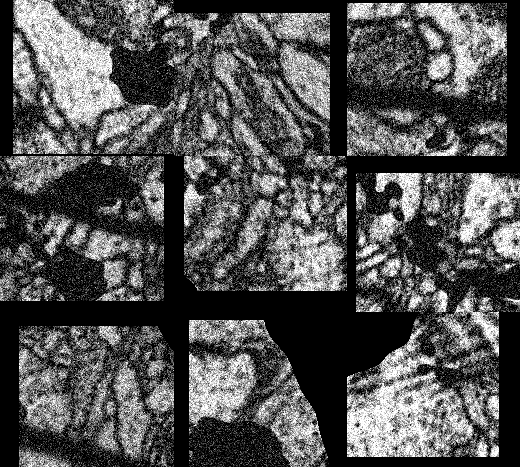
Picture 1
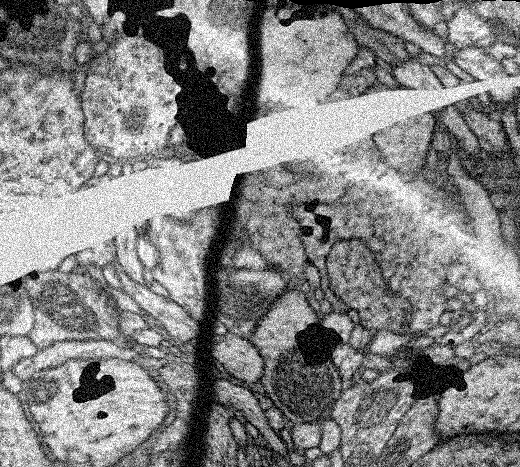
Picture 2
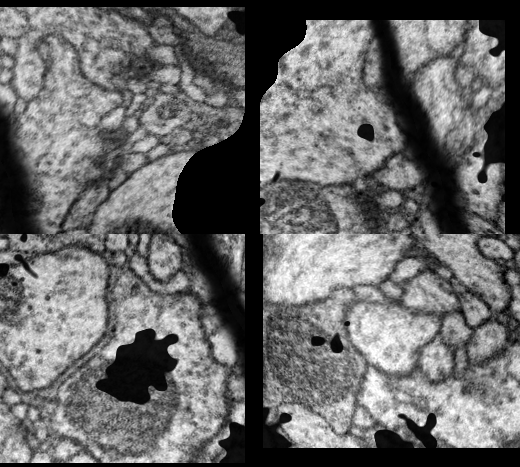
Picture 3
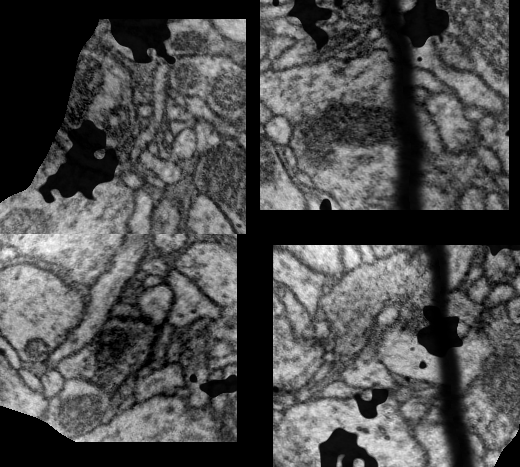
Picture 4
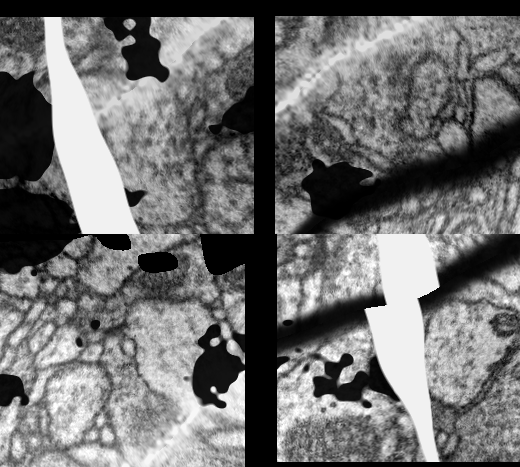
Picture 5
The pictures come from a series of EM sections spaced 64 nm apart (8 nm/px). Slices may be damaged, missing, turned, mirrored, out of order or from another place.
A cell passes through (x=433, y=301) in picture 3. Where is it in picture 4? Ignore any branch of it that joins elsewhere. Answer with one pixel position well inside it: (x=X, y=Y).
(x=497, y=267)

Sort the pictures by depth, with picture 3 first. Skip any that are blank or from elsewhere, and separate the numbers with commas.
3, 2, 5, 4, 1

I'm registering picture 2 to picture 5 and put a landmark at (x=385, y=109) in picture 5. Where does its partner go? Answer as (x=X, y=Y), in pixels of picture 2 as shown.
(x=404, y=302)

